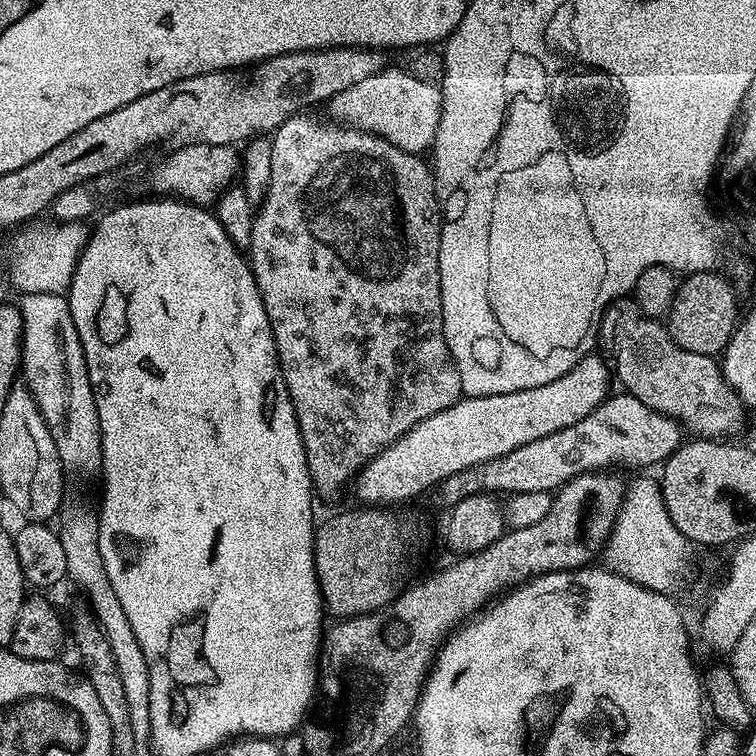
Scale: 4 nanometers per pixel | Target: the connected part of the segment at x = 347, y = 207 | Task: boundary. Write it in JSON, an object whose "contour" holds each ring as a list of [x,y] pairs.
{"contour":[[[297,114],[291,116],[286,123],[281,124],[271,137],[273,146],[273,157],[271,159],[271,173],[268,192],[265,194],[263,203],[259,205],[252,222],[252,233],[246,245],[246,255],[252,266],[252,273],[256,279],[262,302],[266,306],[266,314],[270,318],[270,326],[274,334],[276,343],[276,353],[280,359],[280,369],[284,375],[284,381],[288,387],[288,393],[292,399],[292,405],[298,418],[298,426],[302,434],[302,446],[306,450],[306,462],[312,475],[312,486],[317,493],[324,496],[332,496],[335,492],[340,492],[344,487],[351,485],[356,476],[367,464],[372,461],[378,453],[386,446],[390,446],[402,434],[406,434],[414,426],[450,406],[454,406],[462,399],[462,389],[460,387],[460,369],[457,361],[448,350],[448,337],[444,335],[444,311],[442,310],[442,290],[440,289],[440,271],[438,270],[438,250],[440,249],[440,230],[442,227],[442,205],[438,199],[438,185],[434,175],[434,168],[431,163],[424,161],[423,155],[415,152],[407,152],[390,142],[383,140],[381,136],[375,136],[372,132],[366,132],[363,128],[354,128],[345,126],[340,122],[331,122],[332,124],[323,124],[320,120],[315,120],[312,116]]]}

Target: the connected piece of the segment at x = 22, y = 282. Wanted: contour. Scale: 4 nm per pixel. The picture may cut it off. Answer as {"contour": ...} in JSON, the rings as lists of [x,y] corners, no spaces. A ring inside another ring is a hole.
{"contour":[[[29,222],[15,233],[17,236],[12,240],[12,253],[6,265],[8,279],[15,287],[17,284],[21,288],[19,291],[24,294],[67,293],[78,266],[78,258],[88,245],[89,225],[84,222],[40,223],[44,222]]]}

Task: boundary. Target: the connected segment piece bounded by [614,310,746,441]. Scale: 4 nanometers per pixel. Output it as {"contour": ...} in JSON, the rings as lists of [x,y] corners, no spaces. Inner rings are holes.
{"contour":[[[631,310],[616,336],[614,376],[629,396],[638,398],[652,412],[660,412],[688,428],[693,437],[723,441],[736,438],[744,428],[746,409],[738,394],[724,380],[721,361],[714,356],[682,350],[657,317]]]}

